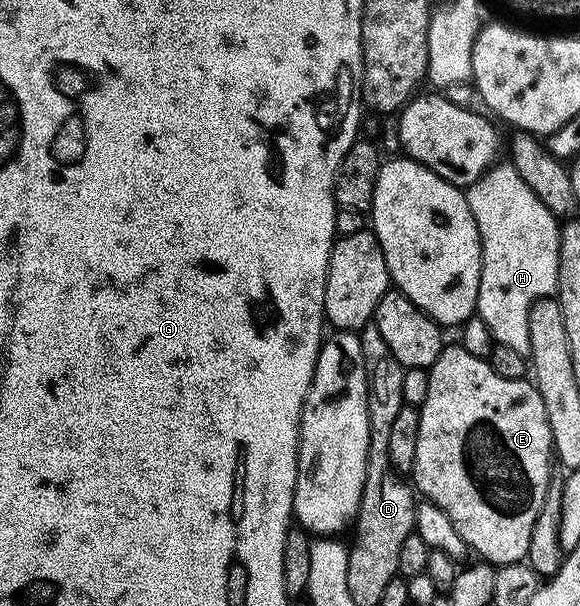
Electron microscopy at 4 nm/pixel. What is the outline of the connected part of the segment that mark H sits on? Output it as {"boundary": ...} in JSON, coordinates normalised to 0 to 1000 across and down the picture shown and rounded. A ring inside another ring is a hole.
{"boundary":[[[855,269],[829,289],[814,305],[803,307],[809,348],[816,348],[816,361],[822,368],[826,399],[833,404],[833,432],[829,434],[829,460],[826,462],[826,485],[819,508],[822,520],[836,526],[836,540],[850,553],[855,569],[884,573],[884,579],[914,584],[912,566],[912,513],[919,500],[934,490],[952,488],[964,474],[964,381],[966,366],[912,315],[905,295],[891,289],[891,282],[879,269]]]}

